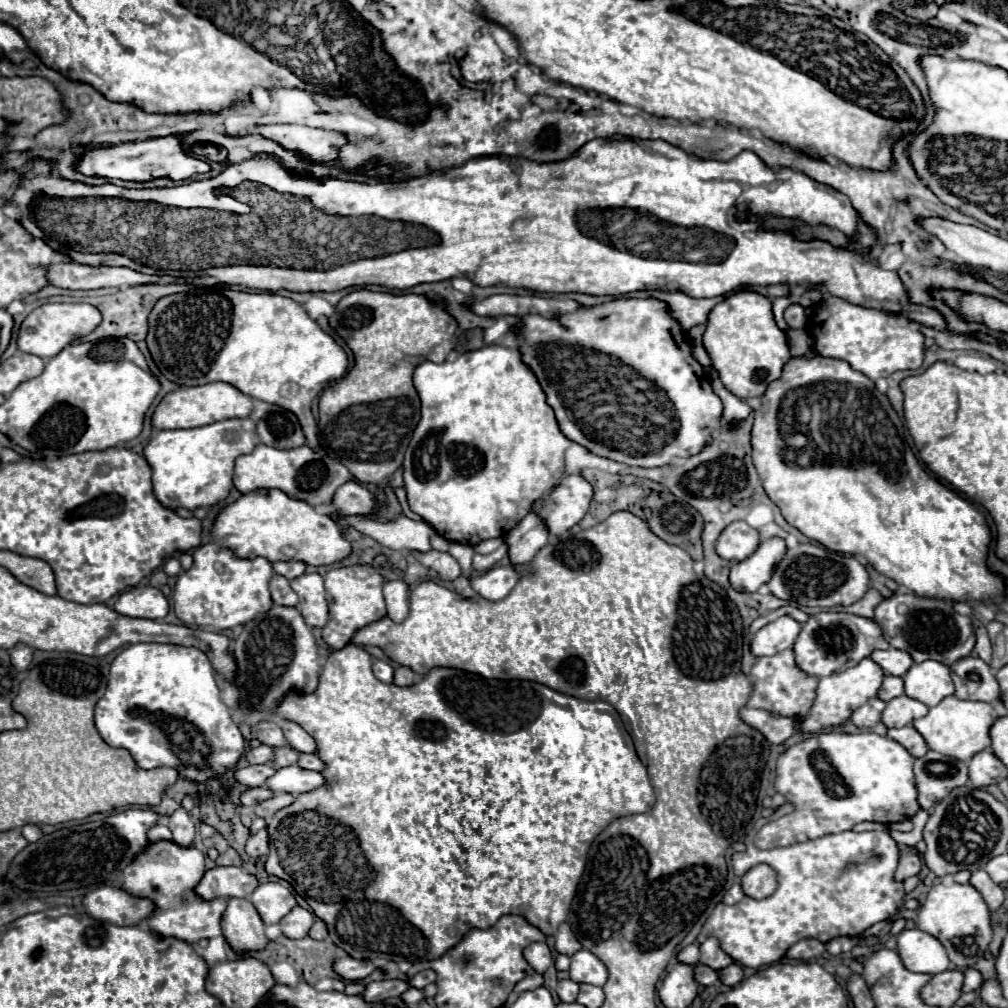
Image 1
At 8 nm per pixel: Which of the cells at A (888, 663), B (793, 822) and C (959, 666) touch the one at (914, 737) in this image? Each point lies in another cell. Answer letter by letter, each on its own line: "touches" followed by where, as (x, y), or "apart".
A: apart
B: touches (901, 745)
C: apart

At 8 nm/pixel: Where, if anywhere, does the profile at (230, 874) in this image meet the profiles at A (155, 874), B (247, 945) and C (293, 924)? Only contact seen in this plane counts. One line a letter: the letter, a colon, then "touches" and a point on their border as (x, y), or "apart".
A: touches (201, 898)
B: touches (238, 897)
C: apart

